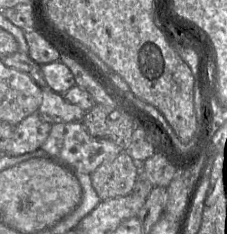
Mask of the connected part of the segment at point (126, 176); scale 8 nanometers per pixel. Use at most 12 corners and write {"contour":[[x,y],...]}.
{"contour":[[121,152],[90,176],[102,201],[131,194],[139,164]]}

